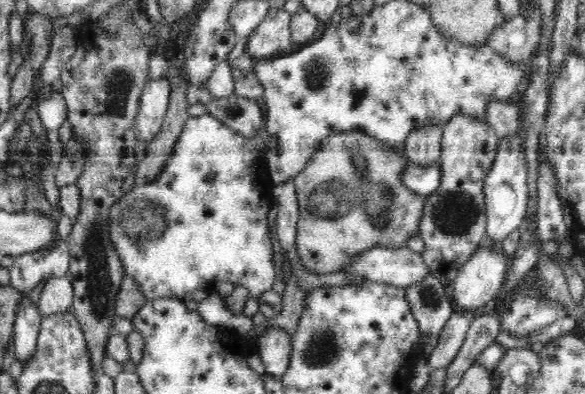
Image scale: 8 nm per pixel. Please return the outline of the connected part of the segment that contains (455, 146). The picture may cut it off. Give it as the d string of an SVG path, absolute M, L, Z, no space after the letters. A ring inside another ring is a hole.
M455 115L443 126L439 159L442 183L435 193L423 196L425 207L419 223L419 234L425 247L422 256L435 276L449 269L458 269L479 247L484 246L487 218L483 189L497 149L502 144L489 122L478 121L469 115Z

